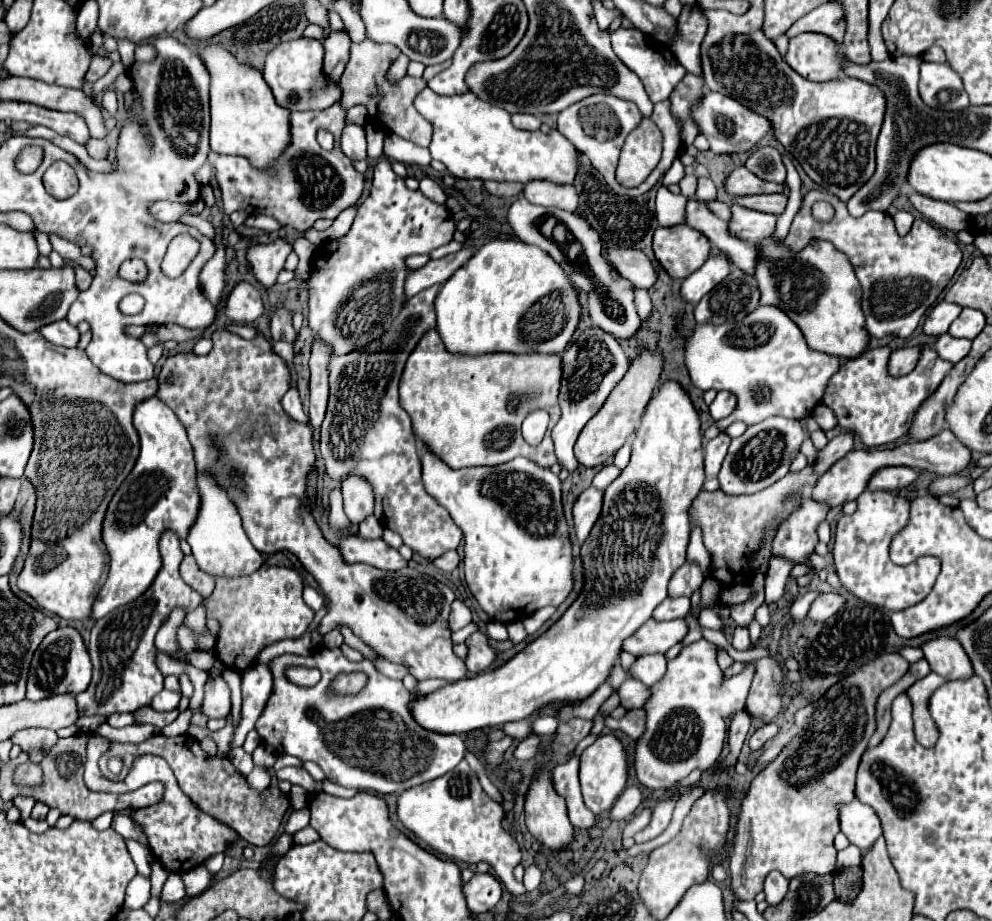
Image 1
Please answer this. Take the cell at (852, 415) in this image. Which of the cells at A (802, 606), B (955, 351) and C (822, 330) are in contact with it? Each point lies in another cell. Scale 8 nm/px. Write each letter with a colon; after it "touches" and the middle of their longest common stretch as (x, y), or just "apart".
A: apart
B: touches (941, 357)
C: touches (858, 354)

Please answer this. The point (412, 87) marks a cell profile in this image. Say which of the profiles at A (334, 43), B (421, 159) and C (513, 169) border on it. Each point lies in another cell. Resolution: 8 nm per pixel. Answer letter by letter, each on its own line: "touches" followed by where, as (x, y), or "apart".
A: touches (346, 62)
B: touches (406, 139)
C: touches (422, 116)

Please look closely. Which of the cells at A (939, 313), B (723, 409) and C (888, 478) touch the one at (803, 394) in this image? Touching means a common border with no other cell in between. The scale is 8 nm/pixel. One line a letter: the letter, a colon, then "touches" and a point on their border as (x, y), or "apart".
A: apart
B: touches (734, 406)
C: apart

